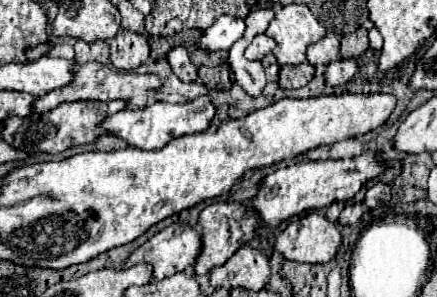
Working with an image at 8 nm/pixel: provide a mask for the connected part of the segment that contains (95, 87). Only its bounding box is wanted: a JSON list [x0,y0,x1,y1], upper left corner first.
[34,62,162,112]

